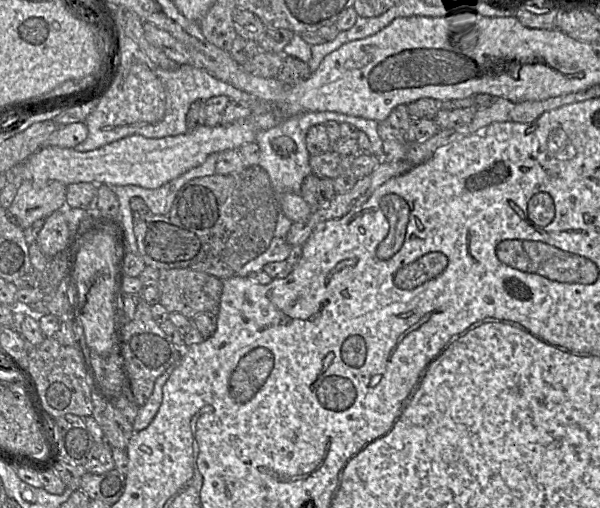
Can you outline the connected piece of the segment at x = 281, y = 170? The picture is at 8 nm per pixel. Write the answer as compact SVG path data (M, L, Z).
M332 111L306 112L282 119L276 126L260 132L256 137L256 143L260 148L258 166L268 173L276 195L284 192L299 193L303 180L312 173L309 164L311 155L306 147L306 134L310 127L325 124L327 121L335 121L339 124L349 123L364 132L371 142L373 154L382 159L384 141L378 134L379 122L377 121Z

